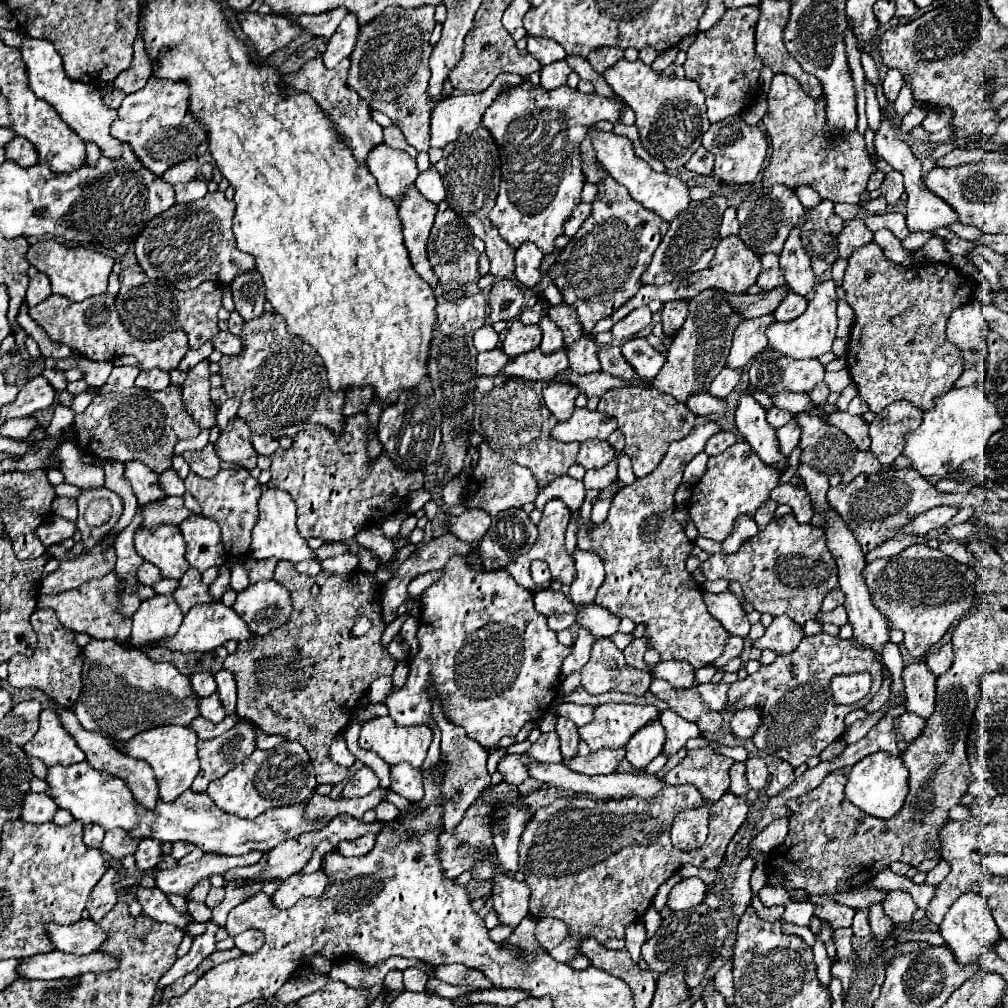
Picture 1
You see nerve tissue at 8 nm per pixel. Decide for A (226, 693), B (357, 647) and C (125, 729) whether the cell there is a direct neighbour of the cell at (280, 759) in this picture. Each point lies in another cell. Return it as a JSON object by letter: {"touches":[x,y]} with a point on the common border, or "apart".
{"A":"apart","B":{"touches":[309,757]},"C":"apart"}

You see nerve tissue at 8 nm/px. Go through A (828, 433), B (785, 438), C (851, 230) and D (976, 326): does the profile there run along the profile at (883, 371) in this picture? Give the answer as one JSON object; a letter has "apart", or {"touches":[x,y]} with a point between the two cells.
{"A":"apart","B":"apart","C":{"touches":[860,247]},"D":{"touches":[947,336]}}

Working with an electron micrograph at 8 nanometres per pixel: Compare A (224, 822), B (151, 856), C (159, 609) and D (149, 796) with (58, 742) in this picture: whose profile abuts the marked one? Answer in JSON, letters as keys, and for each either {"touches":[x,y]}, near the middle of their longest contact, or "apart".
{"A":{"touches":[66,765]},"B":"apart","C":"apart","D":{"touches":[71,734]}}

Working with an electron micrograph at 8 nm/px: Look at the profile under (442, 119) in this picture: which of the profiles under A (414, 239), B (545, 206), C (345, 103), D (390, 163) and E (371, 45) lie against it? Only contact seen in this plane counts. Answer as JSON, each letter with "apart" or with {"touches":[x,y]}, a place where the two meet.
{"A":"apart","B":{"touches":[497,96]},"C":"apart","D":"apart","E":{"touches":[430,124]}}

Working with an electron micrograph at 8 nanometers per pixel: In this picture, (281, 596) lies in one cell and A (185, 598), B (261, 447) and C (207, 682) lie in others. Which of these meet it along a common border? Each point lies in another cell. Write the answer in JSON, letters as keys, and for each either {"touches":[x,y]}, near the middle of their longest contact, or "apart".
{"A":"apart","B":"apart","C":"apart"}

